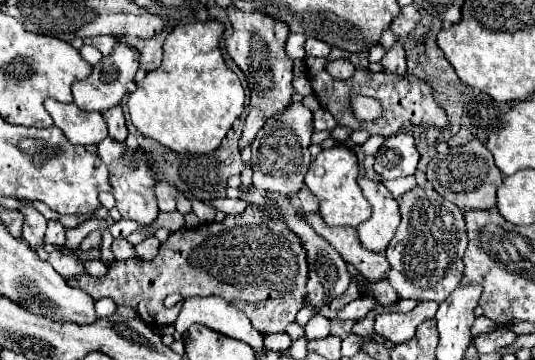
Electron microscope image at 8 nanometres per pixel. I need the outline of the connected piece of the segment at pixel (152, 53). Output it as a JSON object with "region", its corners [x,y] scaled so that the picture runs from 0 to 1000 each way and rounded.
{"region":[[[290,97],[286,108],[237,103],[237,119],[264,147],[260,181],[271,197],[286,197],[286,192],[293,192],[301,181],[301,169],[305,169],[305,136],[301,136],[305,131],[305,114],[308,114],[305,97]]]}

